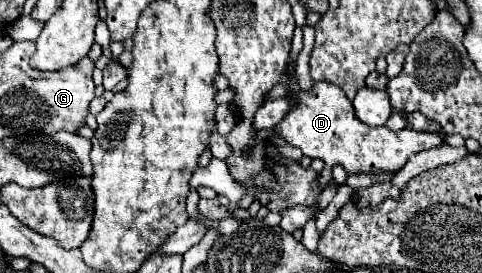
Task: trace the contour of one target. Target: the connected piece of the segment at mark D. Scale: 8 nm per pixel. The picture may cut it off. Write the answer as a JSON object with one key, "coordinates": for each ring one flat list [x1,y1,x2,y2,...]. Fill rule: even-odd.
{"coordinates":[[291,58,287,62,287,70,291,72,283,76,283,82,291,88,289,96,291,110,275,126,275,134,287,140,291,146,301,148,305,156,325,160,325,168,319,177,321,184,325,185,332,180,332,168,335,164,341,164,347,170,347,174,379,172,379,170,397,172,403,168,403,164,411,154,445,144,443,132,417,132,413,128,403,128,399,132,393,132,385,126,369,128,367,124,359,122,359,118,353,114,353,106,339,86,323,80,323,82,313,82,311,90,301,90]]}

